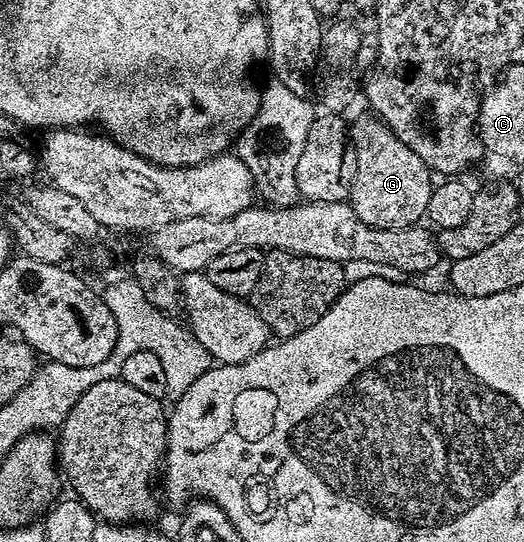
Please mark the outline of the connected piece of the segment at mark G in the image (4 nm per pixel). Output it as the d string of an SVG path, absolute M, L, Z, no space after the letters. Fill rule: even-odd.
M359 119L350 124L351 144L357 157L357 173L351 186L350 205L365 221L379 229L416 226L426 216L433 186L431 168L383 124L382 119Z

